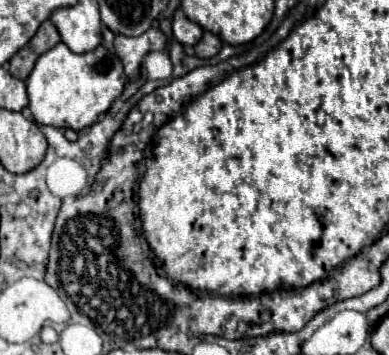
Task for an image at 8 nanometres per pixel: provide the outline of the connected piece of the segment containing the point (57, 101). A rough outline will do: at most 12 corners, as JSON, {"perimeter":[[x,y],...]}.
{"perimeter":[[110,45],[38,57],[26,87],[36,123],[82,131],[128,77]]}

